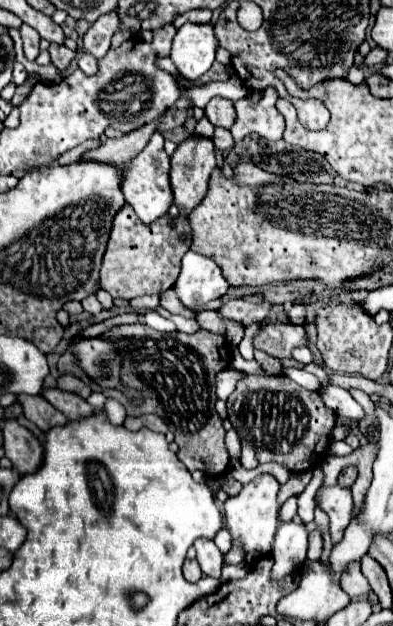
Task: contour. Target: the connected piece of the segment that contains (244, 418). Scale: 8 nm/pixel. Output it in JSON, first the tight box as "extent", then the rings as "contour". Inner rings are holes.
{"extent":[226,375,336,471],"contour":[[[244,375],[226,405],[228,419],[242,441],[240,465],[244,469],[258,467],[266,461],[276,461],[288,471],[304,471],[302,467],[316,467],[316,463],[322,463],[328,453],[336,415],[322,403],[318,391],[308,391],[284,375]],[[288,415],[292,415],[292,419]],[[302,423],[306,427],[302,427]]]}

